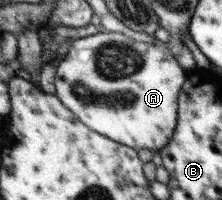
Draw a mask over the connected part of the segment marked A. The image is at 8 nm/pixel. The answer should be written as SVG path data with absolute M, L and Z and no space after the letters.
M104 31L73 40L67 56L57 66L56 95L80 122L91 131L119 144L159 152L173 138L178 119L178 96L186 79L186 71L174 60L165 44L139 42L117 32Z

